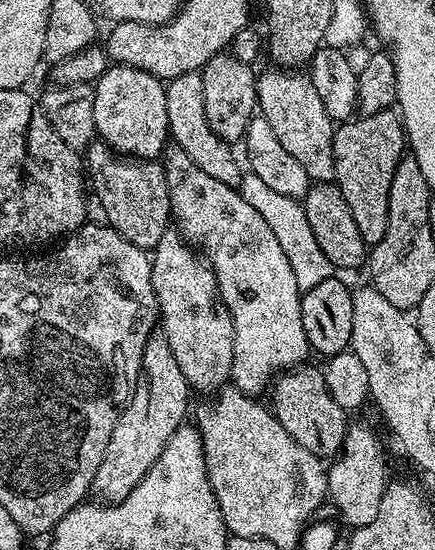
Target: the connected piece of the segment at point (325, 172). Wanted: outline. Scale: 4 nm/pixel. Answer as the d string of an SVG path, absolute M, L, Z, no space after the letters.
M290 68L269 69L264 71L263 74L261 71L257 75L257 109L260 111L260 117L268 120L276 140L280 140L280 144L284 144L285 150L299 162L300 168L304 168L304 172L308 172L311 183L334 182L334 173L336 172L336 164L334 163L334 131L336 123L333 118L328 116L328 112L324 112L324 104L312 84L309 73L295 72Z

